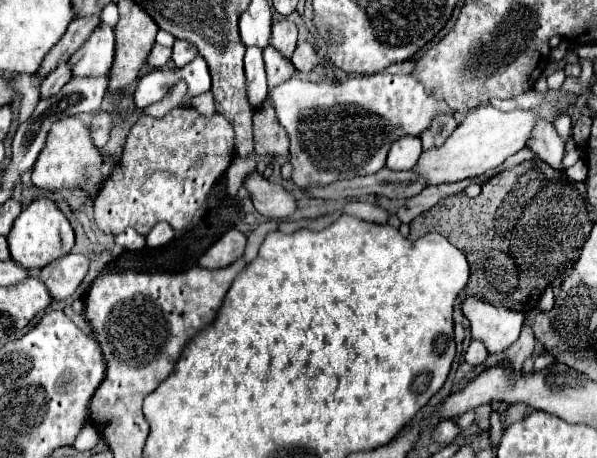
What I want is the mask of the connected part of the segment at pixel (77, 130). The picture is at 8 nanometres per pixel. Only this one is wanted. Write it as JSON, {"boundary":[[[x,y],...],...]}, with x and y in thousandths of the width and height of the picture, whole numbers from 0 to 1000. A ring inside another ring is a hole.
{"boundary":[[[104,255],[94,264],[77,299],[74,325],[64,338],[64,352],[54,369],[54,400],[67,413],[127,413],[137,408],[147,421],[157,421],[168,406],[168,360],[171,345],[157,321],[147,277],[127,255]]]}

